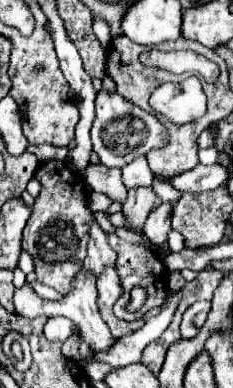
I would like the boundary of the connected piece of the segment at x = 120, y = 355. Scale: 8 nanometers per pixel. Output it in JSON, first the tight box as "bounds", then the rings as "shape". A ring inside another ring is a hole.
{"bounds":[92,292,181,368],"shape":[[[175,292],[170,300],[170,304],[154,318],[150,318],[152,322],[146,322],[140,330],[132,332],[132,334],[126,334],[122,338],[118,338],[110,350],[106,352],[92,352],[92,358],[100,364],[110,364],[110,368],[118,368],[118,366],[126,366],[126,364],[132,364],[132,362],[140,362],[140,356],[142,356],[142,350],[158,340],[162,336],[162,332],[166,330],[172,316],[174,316],[174,310],[178,307],[181,295]]]}

